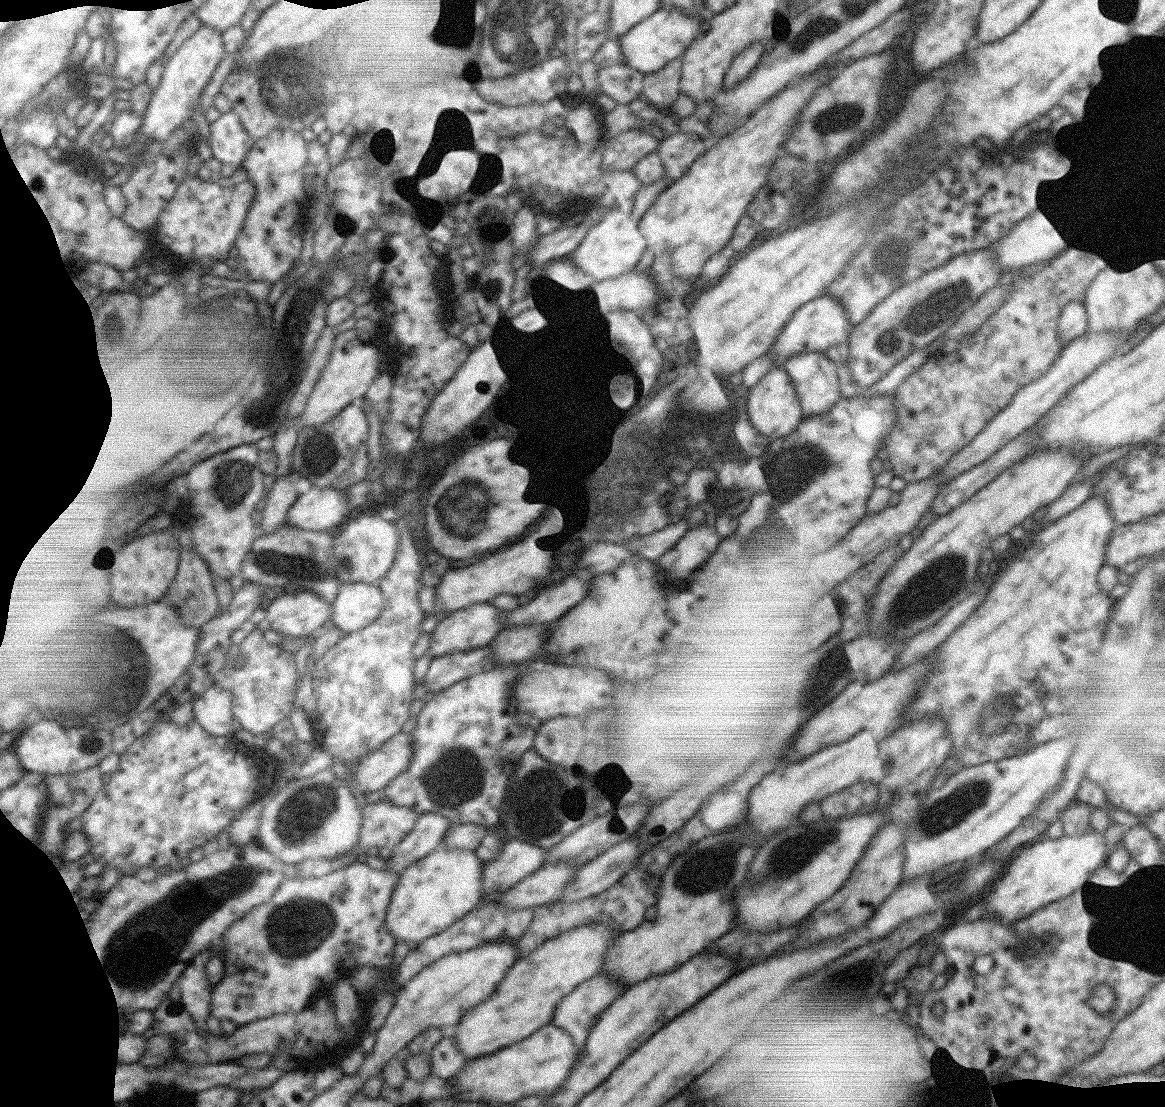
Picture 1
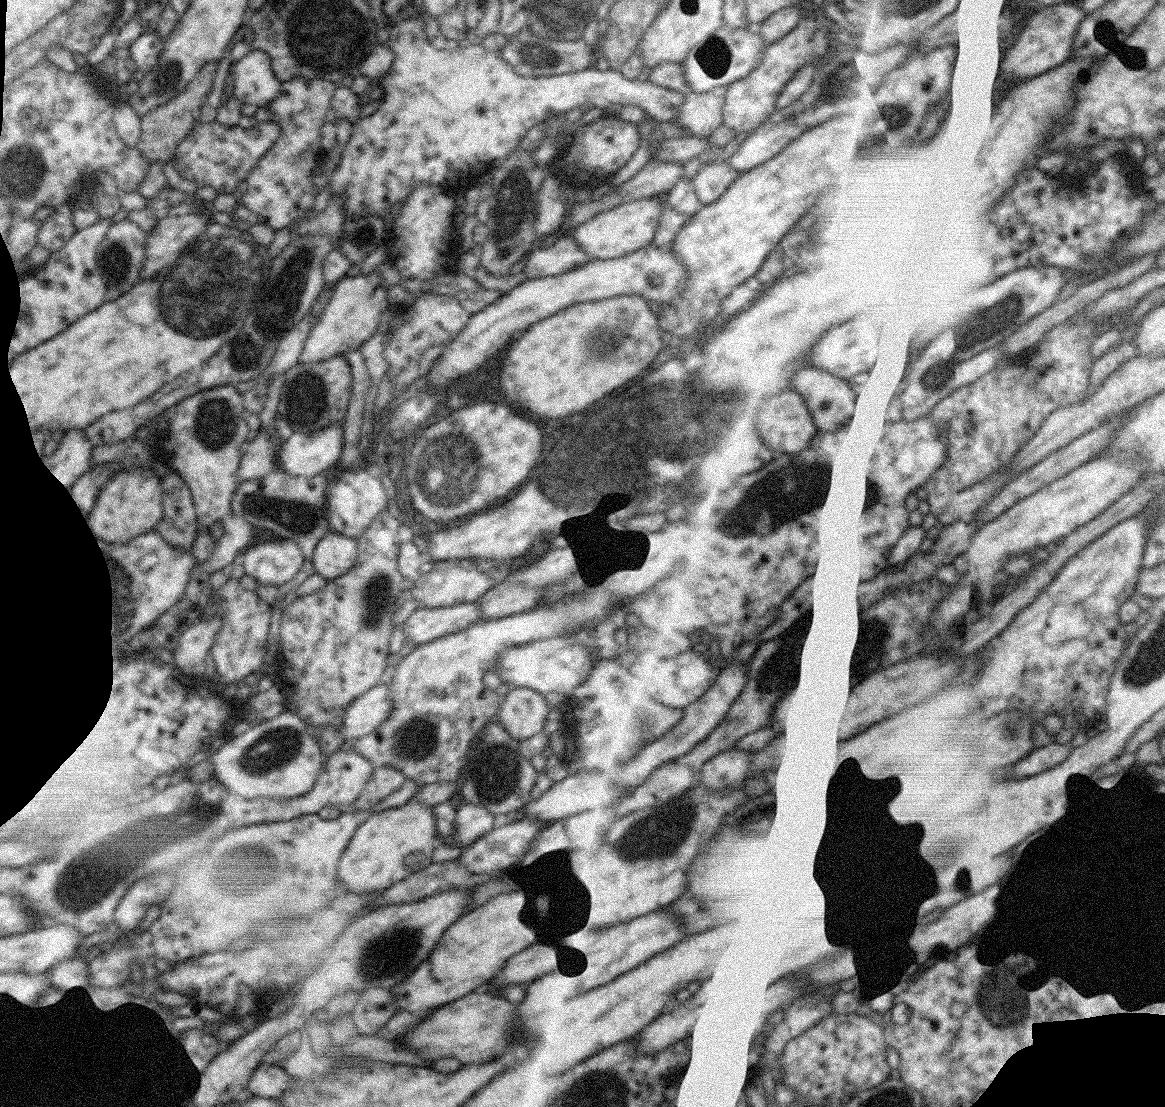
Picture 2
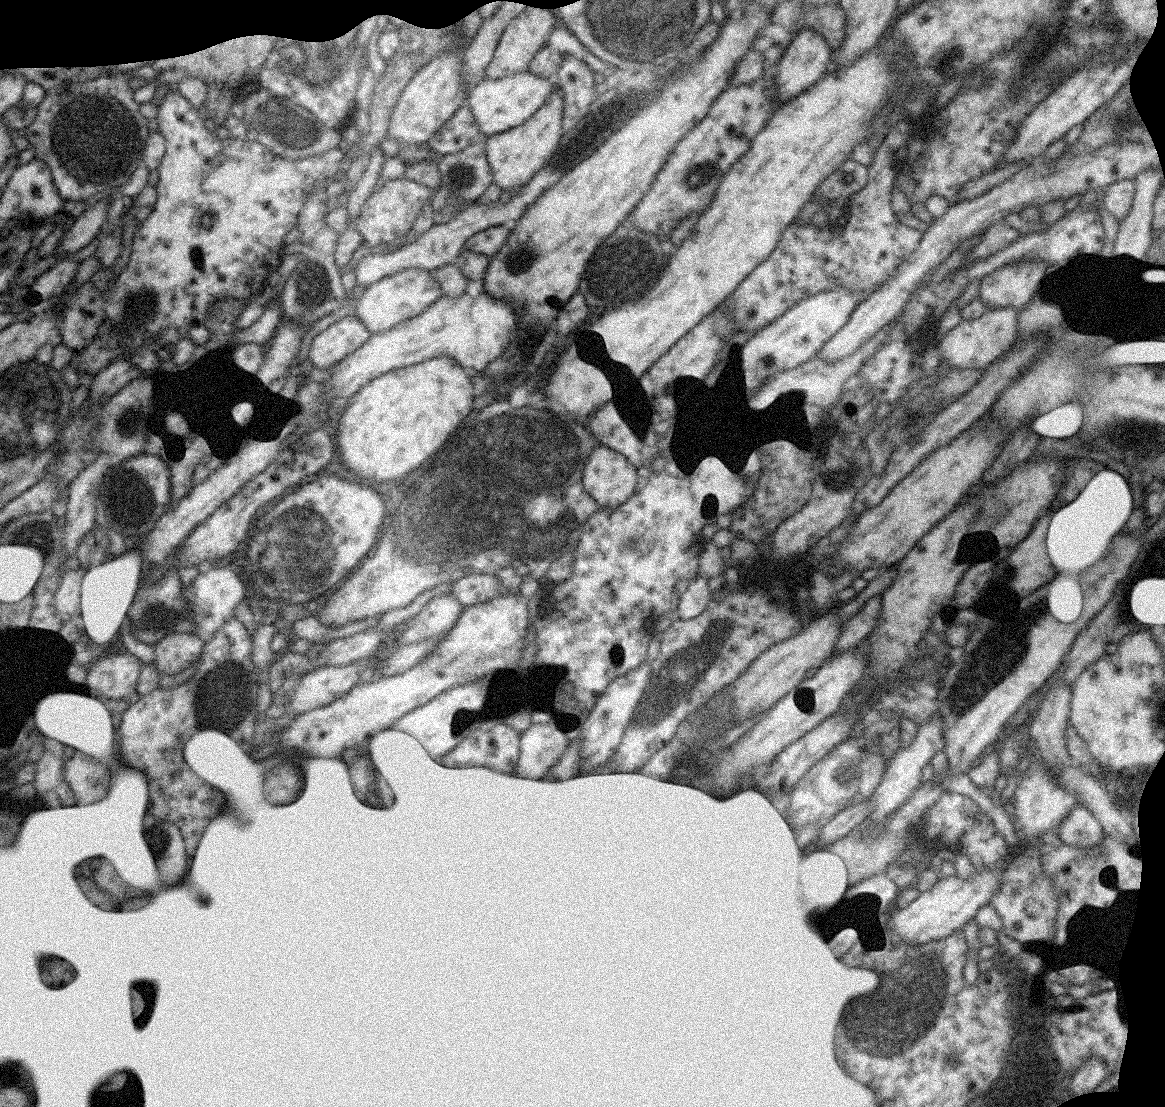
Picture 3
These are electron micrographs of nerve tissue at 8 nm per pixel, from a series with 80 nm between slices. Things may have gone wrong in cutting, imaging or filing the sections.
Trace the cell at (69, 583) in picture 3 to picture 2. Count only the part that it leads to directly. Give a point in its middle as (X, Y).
(262, 457)

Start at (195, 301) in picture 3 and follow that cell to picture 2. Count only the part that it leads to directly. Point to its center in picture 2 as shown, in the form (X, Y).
(445, 117)

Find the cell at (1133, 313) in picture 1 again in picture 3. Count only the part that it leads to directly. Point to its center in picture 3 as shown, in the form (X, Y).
(973, 346)

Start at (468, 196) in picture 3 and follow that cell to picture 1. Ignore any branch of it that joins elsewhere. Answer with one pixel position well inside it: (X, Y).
(661, 88)

